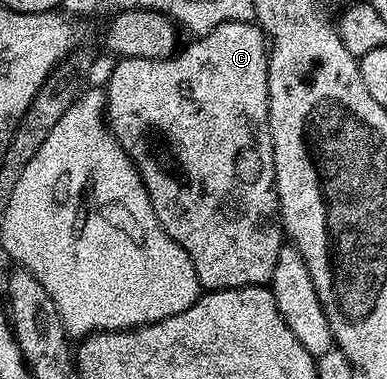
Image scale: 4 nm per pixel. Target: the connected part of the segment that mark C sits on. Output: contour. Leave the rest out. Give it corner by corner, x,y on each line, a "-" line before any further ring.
223,22
218,24
218,28
211,30
209,34
201,34
189,46
181,45
176,53
168,58
120,58
117,66
113,68
112,75
108,78
106,85
106,121
108,129
118,140
118,144
126,151
128,158
136,166
136,171
140,173
142,184
150,196
150,204
154,208
154,216
158,216
158,224
178,243
182,249
190,256
190,264
194,264
194,272
198,276
201,287
205,291
229,290
239,286
268,286
274,276
274,264
278,264
280,247
285,245
286,235
283,226
280,224
280,201
276,195
276,173
274,172
274,148
272,147
272,133
270,132
270,120
268,119
268,51
270,49
269,39
256,22

